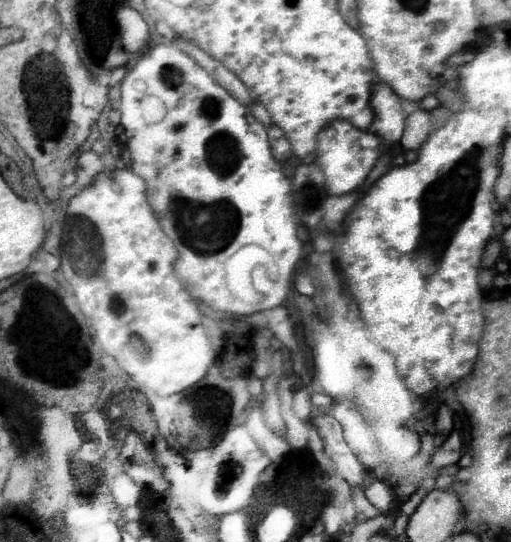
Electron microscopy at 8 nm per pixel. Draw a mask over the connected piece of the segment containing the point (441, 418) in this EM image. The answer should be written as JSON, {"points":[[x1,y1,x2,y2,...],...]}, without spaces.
{"points":[[440,405,438,407,438,413,436,413,436,429,444,437,448,437,448,433,452,431,452,409,448,405]]}

